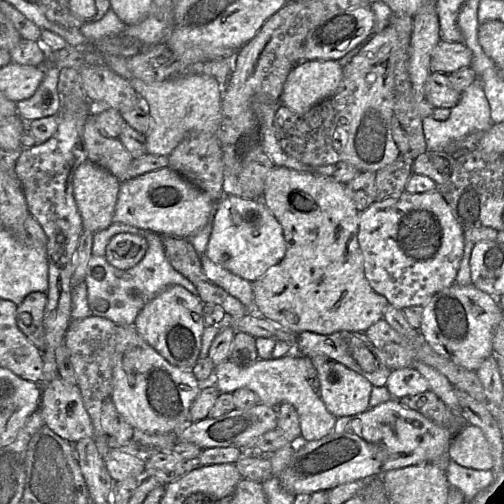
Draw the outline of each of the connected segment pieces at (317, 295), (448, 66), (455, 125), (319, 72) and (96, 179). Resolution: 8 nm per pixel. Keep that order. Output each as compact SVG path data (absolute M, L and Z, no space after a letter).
M274 167L265 180L263 202L281 225L286 243L284 258L252 282L255 308L263 318L293 333L309 331L320 335L339 331L365 332L383 319L389 303L371 288L365 277L363 255L358 244L360 212L346 184L332 176Z
M440 40L432 52L430 68L432 72L449 74L470 67L471 62L472 52L463 42Z
M478 78L460 95L445 121L430 117L422 119L426 149L450 154L454 143L475 132L486 131L493 122L482 82Z
M334 60L301 61L289 73L281 93L281 105L297 114L305 114L312 107L331 97L339 88L343 66Z
M88 159L78 166L73 177L73 194L83 229L94 234L112 224L120 182Z

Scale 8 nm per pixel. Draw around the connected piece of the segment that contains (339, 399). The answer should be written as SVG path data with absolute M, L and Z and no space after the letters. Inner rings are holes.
M326 356L310 359L318 373L320 399L332 415L341 418L370 409L373 386L366 378Z

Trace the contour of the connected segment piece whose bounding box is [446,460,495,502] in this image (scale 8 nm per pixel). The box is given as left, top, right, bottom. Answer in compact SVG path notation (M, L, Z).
M450 461L446 469L449 485L459 489L467 501L473 501L493 485L495 476L491 470L476 470Z

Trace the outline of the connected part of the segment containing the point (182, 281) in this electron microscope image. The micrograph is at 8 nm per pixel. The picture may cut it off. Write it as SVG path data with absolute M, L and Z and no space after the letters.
M145 231L147 251L134 267L118 269L107 262L104 256L91 256L84 283L87 286L87 300L90 311L113 321L120 326L134 326L135 319L143 307L160 293L173 285L181 285L190 293L198 295L195 285L176 271L167 260L162 243L162 235Z

